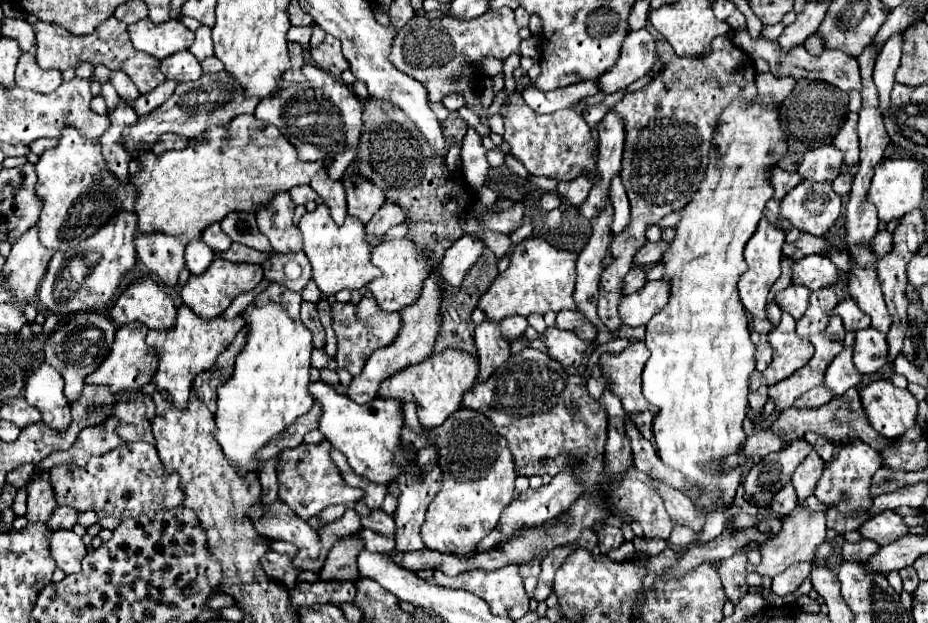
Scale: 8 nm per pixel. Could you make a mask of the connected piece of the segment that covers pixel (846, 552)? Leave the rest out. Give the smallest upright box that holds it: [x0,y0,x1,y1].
[840,540,880,562]

